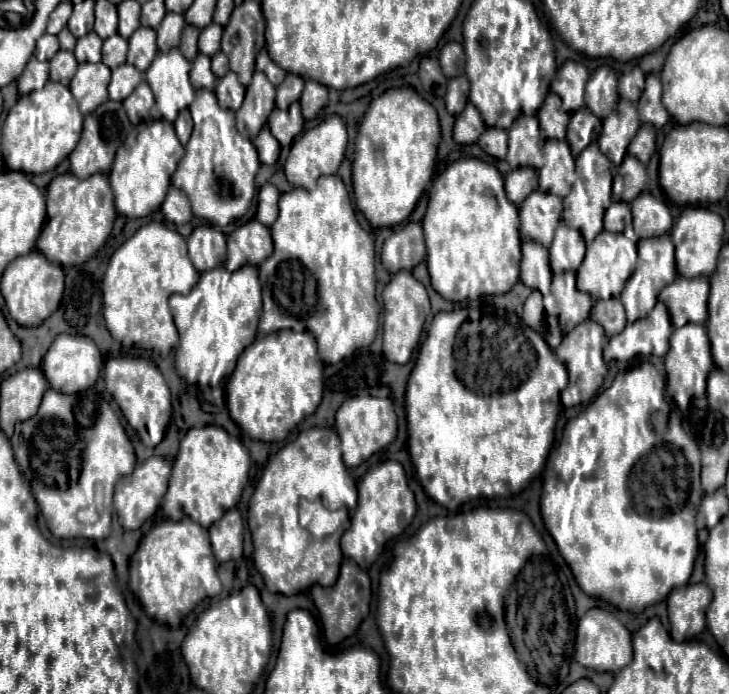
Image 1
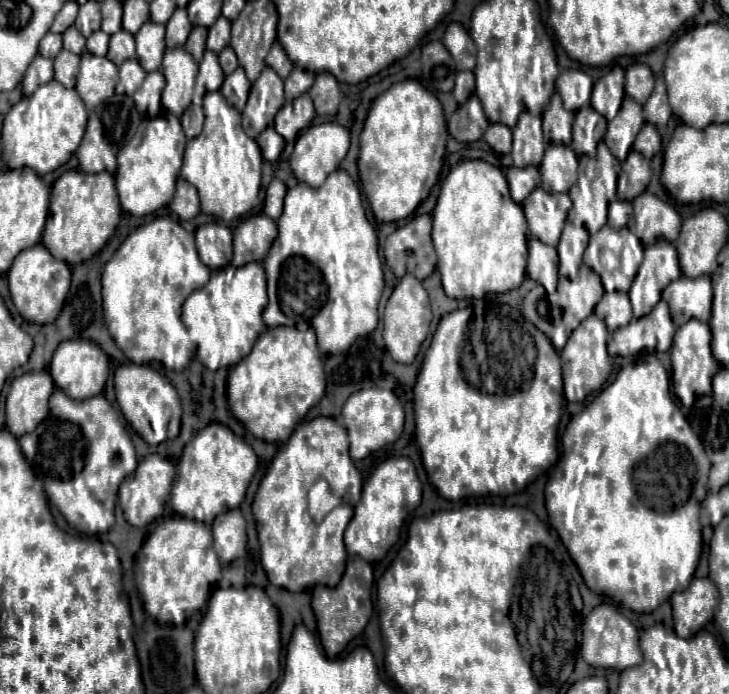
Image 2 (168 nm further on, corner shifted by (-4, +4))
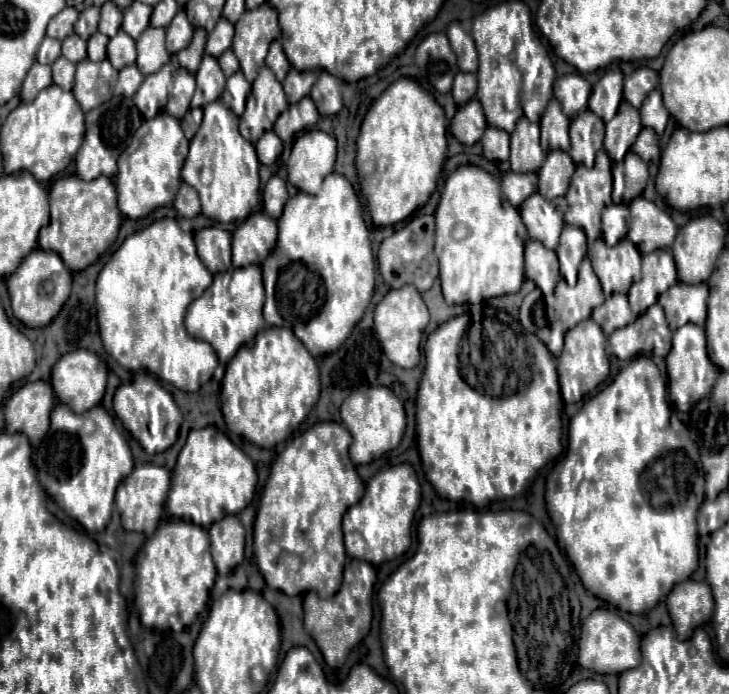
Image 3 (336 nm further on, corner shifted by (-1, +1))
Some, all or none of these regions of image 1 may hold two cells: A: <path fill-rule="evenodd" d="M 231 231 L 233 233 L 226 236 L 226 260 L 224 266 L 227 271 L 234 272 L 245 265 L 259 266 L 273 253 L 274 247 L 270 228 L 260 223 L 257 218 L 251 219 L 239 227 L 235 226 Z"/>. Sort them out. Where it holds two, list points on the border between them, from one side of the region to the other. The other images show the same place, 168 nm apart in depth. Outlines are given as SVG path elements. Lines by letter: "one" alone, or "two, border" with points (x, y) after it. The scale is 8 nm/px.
A: one

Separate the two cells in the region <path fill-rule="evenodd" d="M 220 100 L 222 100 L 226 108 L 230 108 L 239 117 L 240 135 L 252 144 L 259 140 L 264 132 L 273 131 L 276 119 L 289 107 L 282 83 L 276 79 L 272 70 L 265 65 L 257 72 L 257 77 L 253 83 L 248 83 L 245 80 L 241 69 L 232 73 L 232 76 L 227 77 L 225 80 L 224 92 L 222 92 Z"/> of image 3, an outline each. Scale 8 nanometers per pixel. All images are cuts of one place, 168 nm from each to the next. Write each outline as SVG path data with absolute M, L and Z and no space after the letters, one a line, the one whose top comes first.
M264 65L251 83L245 112L239 117L240 135L254 144L264 132L273 131L276 119L288 107L282 83L276 79L272 70Z
M238 69L225 80L224 92L222 92L220 100L226 108L230 108L236 116L240 117L245 112L246 99L248 99L250 91L251 83L245 80L241 69Z

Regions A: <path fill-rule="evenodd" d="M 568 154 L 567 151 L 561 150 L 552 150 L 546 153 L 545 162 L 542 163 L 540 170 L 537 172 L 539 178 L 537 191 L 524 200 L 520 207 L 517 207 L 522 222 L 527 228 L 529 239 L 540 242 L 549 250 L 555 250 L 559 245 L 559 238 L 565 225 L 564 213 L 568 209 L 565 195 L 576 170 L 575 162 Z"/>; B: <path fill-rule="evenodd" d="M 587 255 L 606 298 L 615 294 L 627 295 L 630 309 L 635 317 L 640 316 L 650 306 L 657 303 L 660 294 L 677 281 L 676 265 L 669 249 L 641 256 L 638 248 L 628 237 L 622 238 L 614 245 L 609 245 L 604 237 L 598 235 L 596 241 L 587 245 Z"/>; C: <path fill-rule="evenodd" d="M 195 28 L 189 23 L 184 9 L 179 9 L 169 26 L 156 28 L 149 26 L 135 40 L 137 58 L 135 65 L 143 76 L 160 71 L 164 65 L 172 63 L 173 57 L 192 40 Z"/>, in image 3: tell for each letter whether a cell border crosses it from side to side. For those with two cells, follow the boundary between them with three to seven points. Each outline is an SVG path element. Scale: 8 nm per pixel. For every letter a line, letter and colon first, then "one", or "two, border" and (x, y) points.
A: two, border (537, 190), (548, 199), (559, 195), (564, 196)
B: two, border (642, 256), (640, 258), (640, 276), (627, 290), (627, 294)
C: two, border (165, 29), (164, 47), (173, 56)

